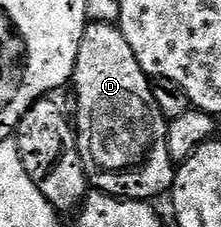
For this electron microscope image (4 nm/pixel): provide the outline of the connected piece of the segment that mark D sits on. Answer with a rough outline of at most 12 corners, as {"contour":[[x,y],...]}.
{"contour":[[86,24],[71,90],[98,193],[172,190],[169,121],[117,25]]}

